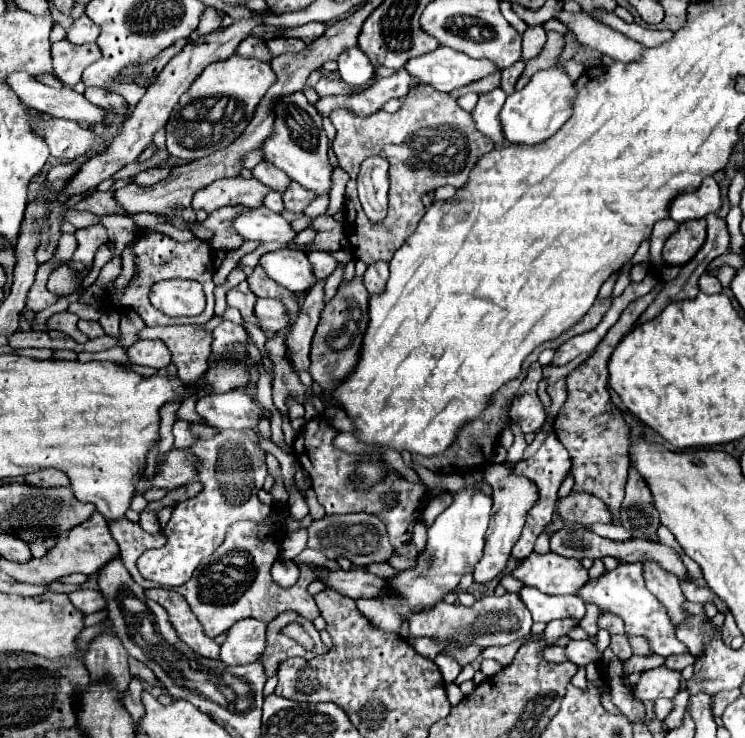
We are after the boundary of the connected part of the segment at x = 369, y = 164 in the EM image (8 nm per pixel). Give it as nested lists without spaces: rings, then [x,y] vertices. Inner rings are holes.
[[[370,157],[362,163],[358,173],[358,195],[360,203],[372,221],[386,217],[388,193],[388,161],[382,157]]]

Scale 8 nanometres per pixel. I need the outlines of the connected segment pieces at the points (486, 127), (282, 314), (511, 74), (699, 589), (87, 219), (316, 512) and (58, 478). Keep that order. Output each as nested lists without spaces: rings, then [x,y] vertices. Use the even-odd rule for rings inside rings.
[[[494,89],[488,93],[482,93],[478,97],[476,107],[472,109],[472,119],[474,125],[480,133],[484,133],[488,139],[494,141],[494,145],[506,143],[502,123],[500,123],[500,109],[506,101],[506,93],[502,89]]]
[[[258,299],[254,315],[262,329],[266,331],[284,331],[288,325],[286,307],[276,299]]]
[[[516,61],[514,65],[510,65],[508,69],[502,69],[502,83],[500,87],[510,95],[514,91],[514,83],[518,81],[520,73],[524,71],[524,63],[522,61]]]
[[[686,581],[686,583],[682,583],[682,589],[686,591],[686,599],[688,601],[692,601],[692,603],[714,603],[716,607],[718,607],[718,611],[720,613],[726,613],[728,611],[728,607],[708,589],[708,587],[704,587],[704,585],[698,585],[696,581]]]
[[[68,209],[66,221],[70,221],[70,223],[72,223],[74,227],[78,227],[78,229],[98,223],[98,219],[96,219],[92,213],[88,213],[88,211],[74,211],[74,209]]]
[[[308,489],[304,495],[306,495],[306,503],[308,503],[308,507],[310,507],[310,517],[312,517],[312,519],[322,517],[322,515],[324,515],[324,509],[322,509],[322,505],[318,505],[318,501],[316,501],[316,497],[314,497],[314,491]]]
[[[40,469],[36,473],[26,475],[26,483],[38,485],[38,487],[60,487],[60,485],[70,485],[70,479],[64,471],[60,469]]]

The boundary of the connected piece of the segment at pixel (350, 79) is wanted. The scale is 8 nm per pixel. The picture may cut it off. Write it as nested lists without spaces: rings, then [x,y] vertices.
[[[352,47],[338,57],[338,73],[350,85],[364,85],[372,77],[374,69],[362,49]]]

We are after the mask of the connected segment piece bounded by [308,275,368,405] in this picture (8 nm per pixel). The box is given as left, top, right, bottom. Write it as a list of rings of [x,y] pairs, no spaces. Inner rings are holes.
[[[354,275],[350,285],[338,287],[336,295],[326,303],[318,329],[314,333],[312,351],[310,351],[312,365],[308,371],[310,371],[312,379],[322,385],[324,397],[334,405],[338,405],[338,403],[330,399],[328,389],[334,389],[338,383],[342,383],[346,379],[346,375],[350,373],[352,365],[356,365],[358,349],[360,349],[362,333],[366,331],[366,325],[368,325],[368,291],[362,283],[362,277]]]

